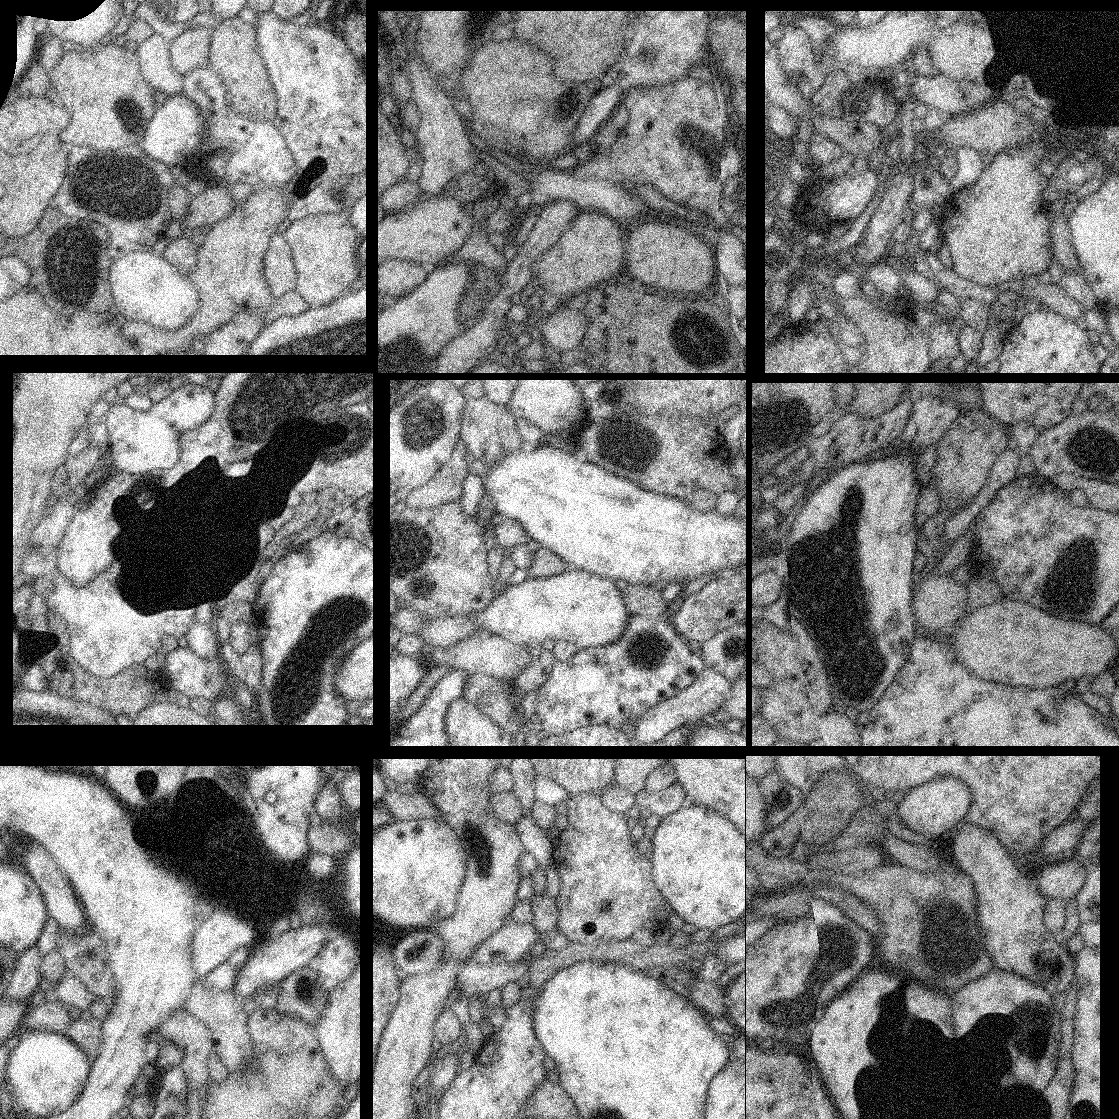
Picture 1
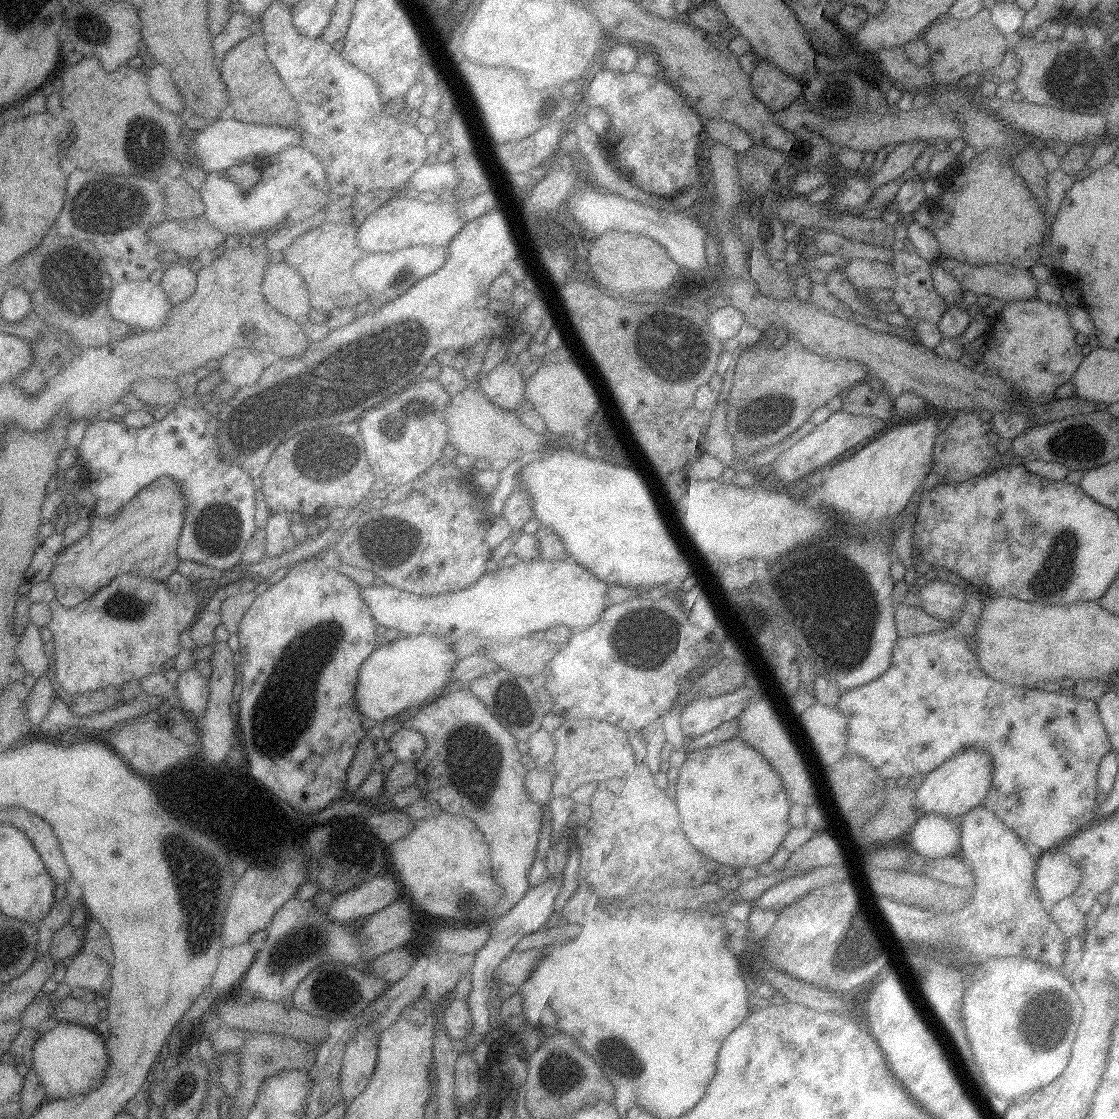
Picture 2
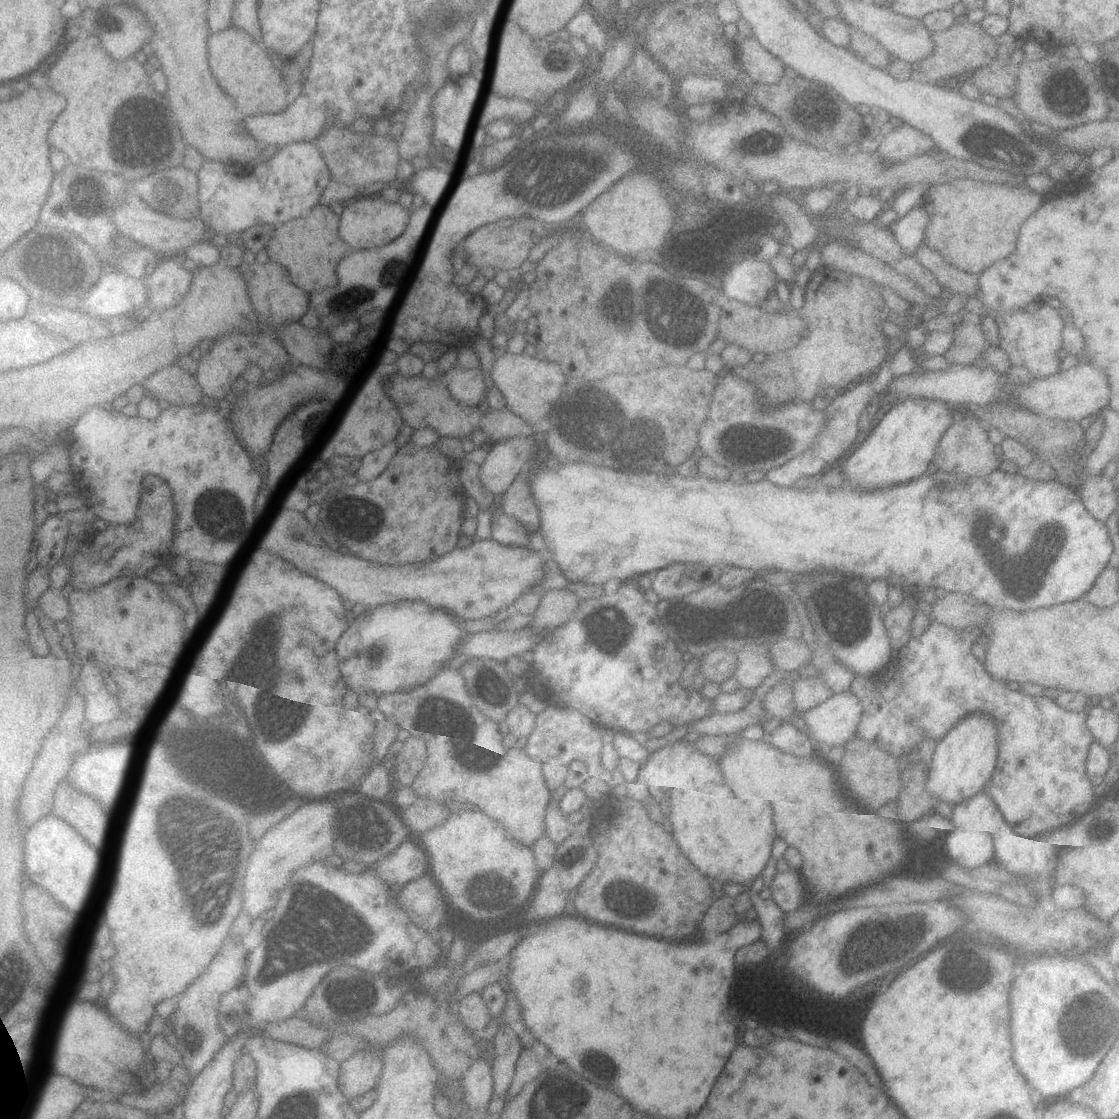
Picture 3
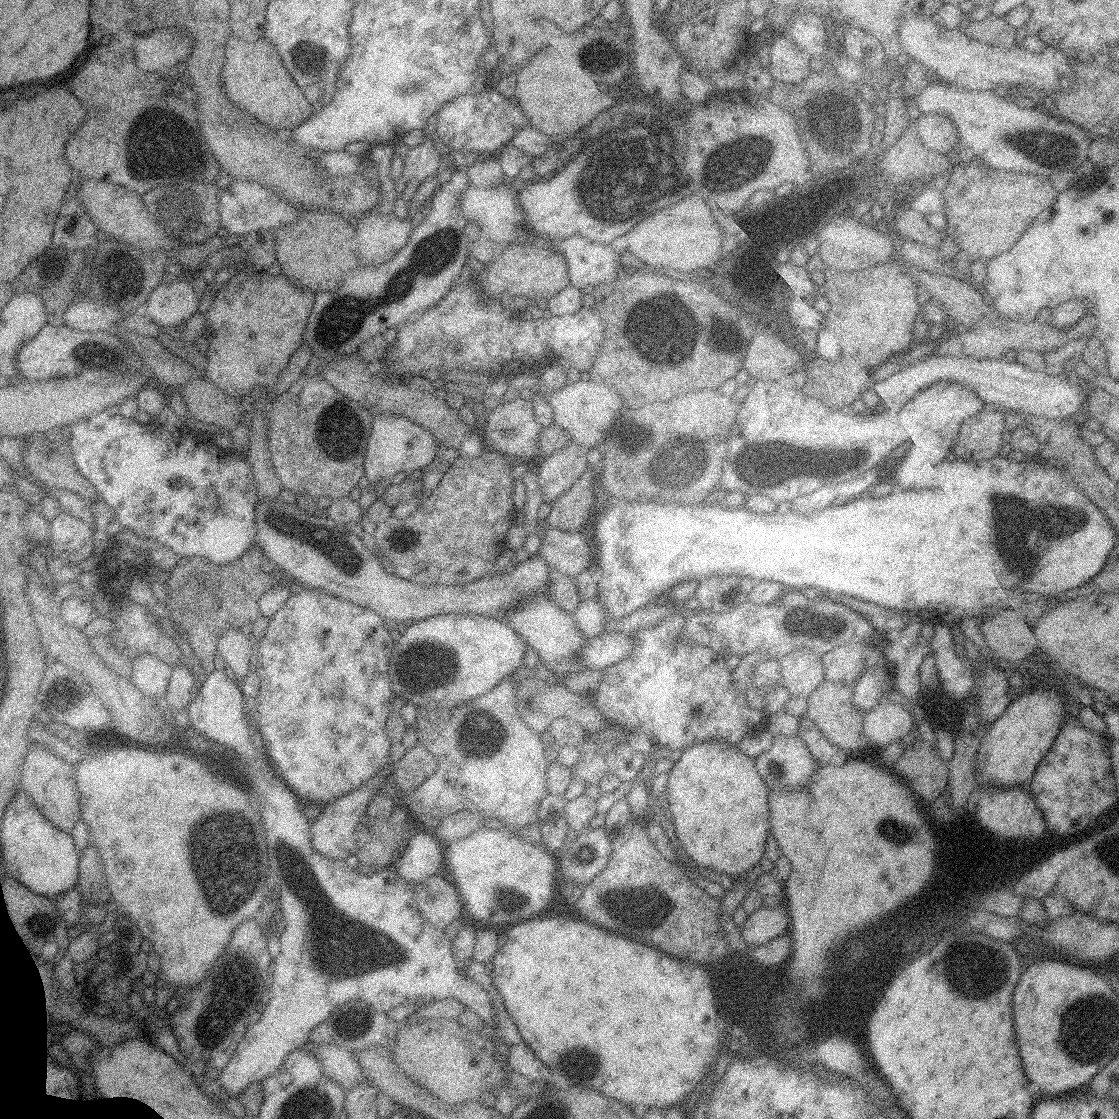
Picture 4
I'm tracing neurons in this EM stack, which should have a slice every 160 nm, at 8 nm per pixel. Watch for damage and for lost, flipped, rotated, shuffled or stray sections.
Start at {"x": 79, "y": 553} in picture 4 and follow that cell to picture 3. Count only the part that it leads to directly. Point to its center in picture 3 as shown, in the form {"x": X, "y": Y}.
{"x": 51, "y": 537}

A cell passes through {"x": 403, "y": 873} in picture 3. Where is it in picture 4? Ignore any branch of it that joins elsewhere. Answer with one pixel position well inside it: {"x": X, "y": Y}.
{"x": 423, "y": 857}

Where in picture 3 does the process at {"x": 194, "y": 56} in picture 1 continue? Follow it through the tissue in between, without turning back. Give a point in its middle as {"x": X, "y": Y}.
{"x": 245, "y": 11}

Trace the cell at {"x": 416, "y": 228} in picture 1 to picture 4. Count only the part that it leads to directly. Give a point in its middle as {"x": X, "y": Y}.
{"x": 379, "y": 238}

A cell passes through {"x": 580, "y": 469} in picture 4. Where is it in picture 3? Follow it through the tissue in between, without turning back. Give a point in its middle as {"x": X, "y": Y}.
{"x": 503, "y": 463}

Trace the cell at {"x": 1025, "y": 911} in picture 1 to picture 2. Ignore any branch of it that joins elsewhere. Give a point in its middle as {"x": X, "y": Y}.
{"x": 1004, "y": 919}

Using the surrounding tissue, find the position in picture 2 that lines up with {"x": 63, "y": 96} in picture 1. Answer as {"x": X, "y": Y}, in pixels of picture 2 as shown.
{"x": 69, "y": 117}

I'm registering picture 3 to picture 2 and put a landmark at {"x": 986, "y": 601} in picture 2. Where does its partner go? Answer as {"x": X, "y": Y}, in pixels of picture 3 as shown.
{"x": 976, "y": 604}

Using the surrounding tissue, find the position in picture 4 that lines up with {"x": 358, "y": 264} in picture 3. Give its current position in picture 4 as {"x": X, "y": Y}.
{"x": 369, "y": 271}

